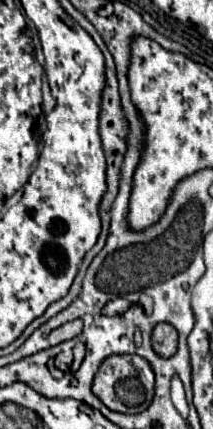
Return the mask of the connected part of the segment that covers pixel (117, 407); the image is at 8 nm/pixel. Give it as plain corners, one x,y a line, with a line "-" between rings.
111,355
107,357
95,379
93,379
93,393
111,409
119,413
141,413
149,407
153,399
153,369
151,365
139,355

